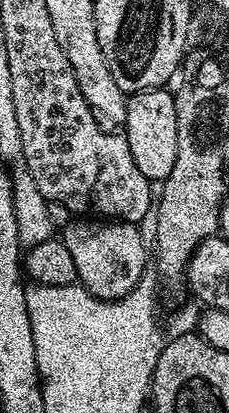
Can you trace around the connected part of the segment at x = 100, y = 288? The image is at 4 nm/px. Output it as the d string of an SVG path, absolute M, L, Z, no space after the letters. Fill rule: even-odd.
M76 217L62 229L62 241L70 249L70 257L74 257L77 280L94 297L120 299L133 291L144 277L146 240L135 223Z

